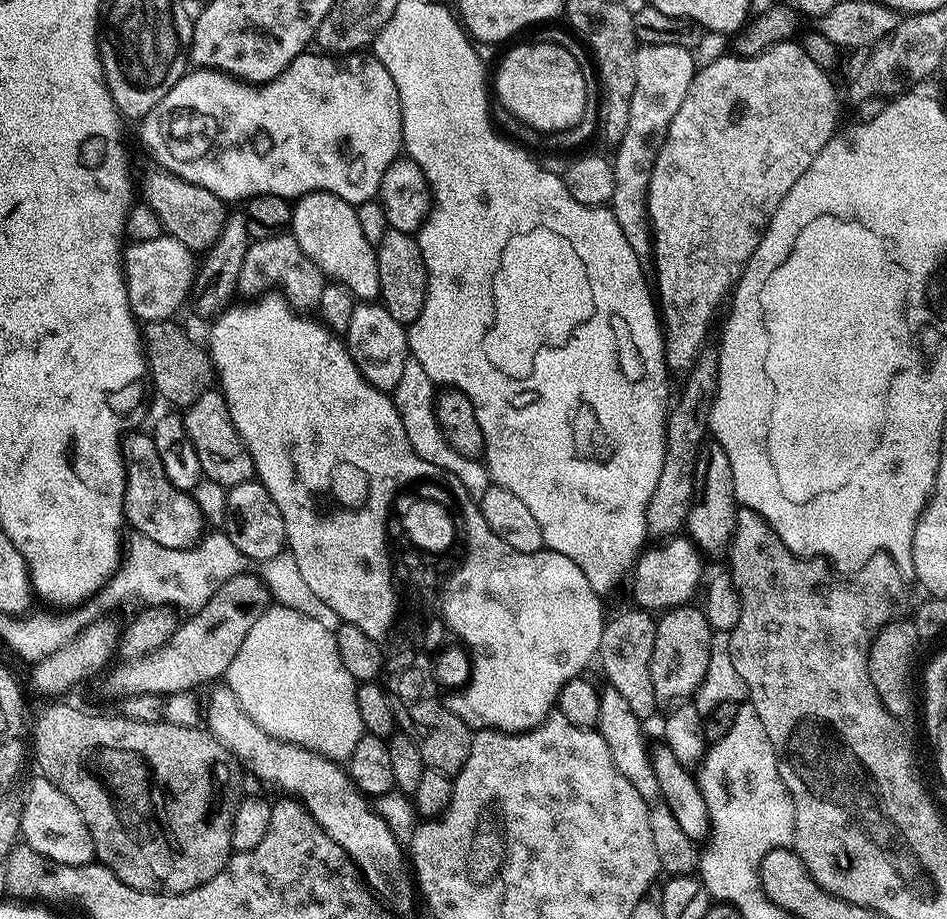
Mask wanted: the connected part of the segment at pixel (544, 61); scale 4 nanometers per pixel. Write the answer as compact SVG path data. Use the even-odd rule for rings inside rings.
M513 43L508 53L500 60L500 69L494 72L494 96L504 103L504 108L512 116L517 116L524 124L537 128L540 132L555 134L572 128L582 118L586 110L586 81L582 78L582 66L562 45L549 44L516 44Z

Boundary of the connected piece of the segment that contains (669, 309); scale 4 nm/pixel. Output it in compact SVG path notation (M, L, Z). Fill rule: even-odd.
M784 40L780 44L775 44L772 48L767 48L762 54L757 56L720 56L717 60L712 60L708 65L701 67L696 73L696 77L690 82L690 90L686 90L686 99L682 102L682 107L678 109L678 114L674 114L674 122L670 122L666 138L656 155L654 170L650 174L650 186L648 187L648 223L652 226L652 259L654 261L654 296L658 301L658 315L662 321L662 331L664 334L664 362L669 369L672 368L681 374L688 370L700 359L702 349L705 347L704 339L708 336L708 327L712 324L712 319L716 316L716 311L720 308L720 303L729 299L730 293L735 289L737 280L744 274L744 265L754 254L758 242L764 236L766 226L778 210L782 198L790 194L790 186L810 170L814 158L822 154L822 146L830 142L830 138L836 135L838 125L836 119L840 112L836 109L836 88L832 85L831 75L821 69L817 63L806 54L799 43L792 40Z

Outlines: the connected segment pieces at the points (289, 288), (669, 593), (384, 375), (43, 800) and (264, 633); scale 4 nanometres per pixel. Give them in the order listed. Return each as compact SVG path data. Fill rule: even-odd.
M291 234L271 236L265 240L252 240L246 250L245 262L239 281L239 291L250 296L264 294L269 290L282 290L288 302L298 310L315 309L322 298L326 283L324 271L298 246Z
M668 538L657 548L645 547L641 551L635 565L636 572L636 600L635 603L644 610L667 610L679 608L687 604L693 598L692 595L701 587L704 576L704 560L699 548L692 543L691 539ZM700 579L701 584L700 584ZM700 584L700 585L699 585Z
M360 302L355 305L346 331L348 353L354 358L358 370L378 390L391 394L402 379L402 369L410 358L408 330L399 324L380 302Z
M37 775L35 779L29 782L28 793L22 796L20 836L23 843L38 854L66 866L93 863L96 847L82 814L78 814L78 806L74 806L74 802L70 802L70 798L66 798L66 794L45 776Z
M270 606L262 614L262 618L258 618L258 622L254 622L254 626L250 626L250 634L246 634L246 642L242 642L242 650L238 650L238 654L234 654L234 662L230 662L226 673L226 687L237 695L238 702L245 714L268 735L275 739L284 740L286 743L306 747L310 751L316 751L318 754L337 762L347 762L354 754L354 746L358 746L358 742L366 735L362 726L362 717L358 715L357 683L354 677L346 671L346 666L342 666L342 658L338 658L336 633L326 630L321 623L314 622L312 618L300 614L297 610L281 606Z

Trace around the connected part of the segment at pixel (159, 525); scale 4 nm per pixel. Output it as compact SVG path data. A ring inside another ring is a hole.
M132 430L123 437L122 459L124 461L124 518L131 527L142 533L146 538L154 538L158 546L171 548L195 548L205 535L206 518L201 515L195 499L189 493L178 490L166 478L166 469L162 467L162 458L158 458L158 450L152 452L154 442L147 431Z

